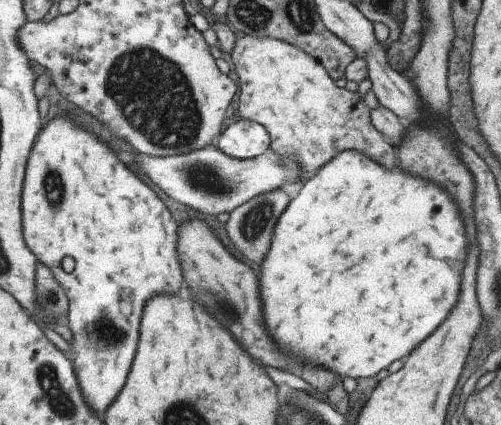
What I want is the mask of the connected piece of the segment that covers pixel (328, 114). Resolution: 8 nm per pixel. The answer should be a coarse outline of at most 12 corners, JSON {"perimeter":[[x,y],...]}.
{"perimeter":[[278,38],[230,60],[239,116],[294,154],[305,179],[340,150],[394,148],[357,92]]}

